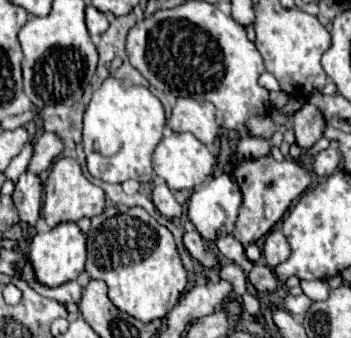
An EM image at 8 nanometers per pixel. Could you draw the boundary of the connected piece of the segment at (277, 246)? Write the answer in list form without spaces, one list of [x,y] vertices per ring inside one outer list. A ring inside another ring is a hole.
[[[281,230],[269,232],[269,236],[265,240],[265,246],[263,246],[263,258],[265,258],[265,262],[271,268],[275,268],[277,264],[285,262],[289,258],[289,254],[291,254],[291,248],[289,248],[289,242],[283,236],[283,232]]]

